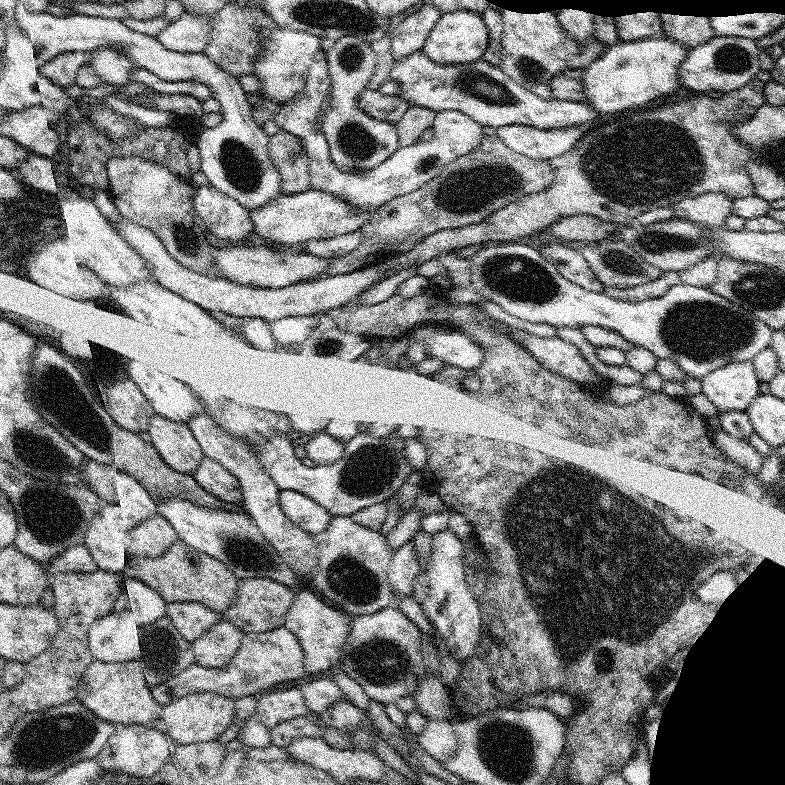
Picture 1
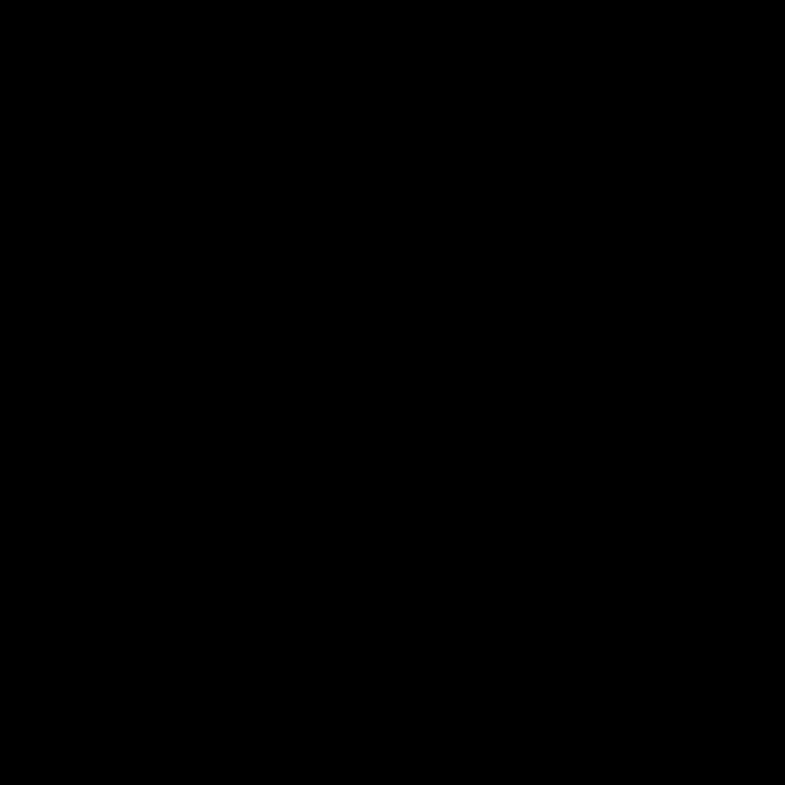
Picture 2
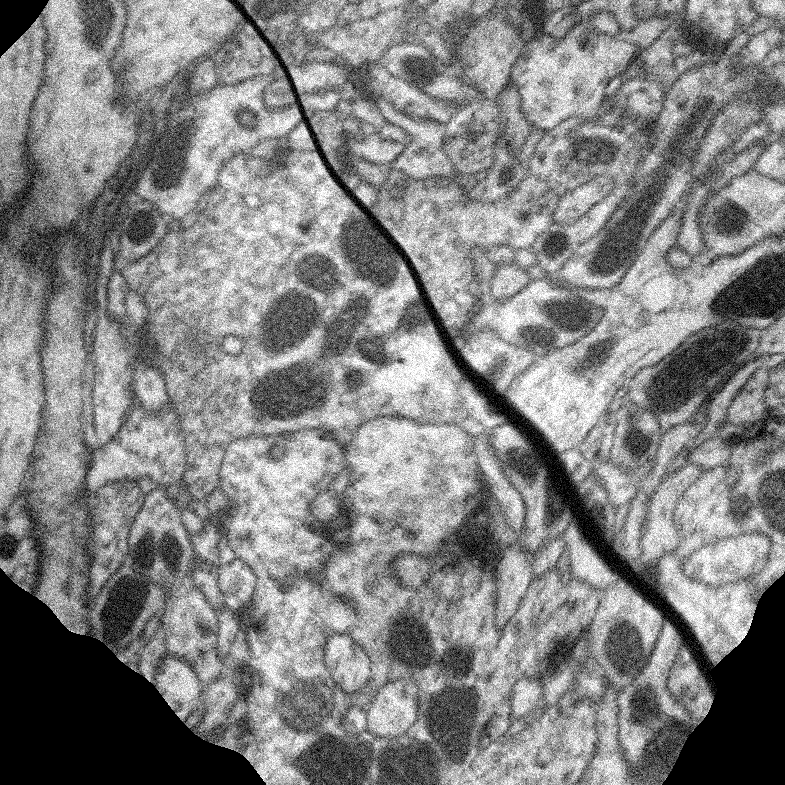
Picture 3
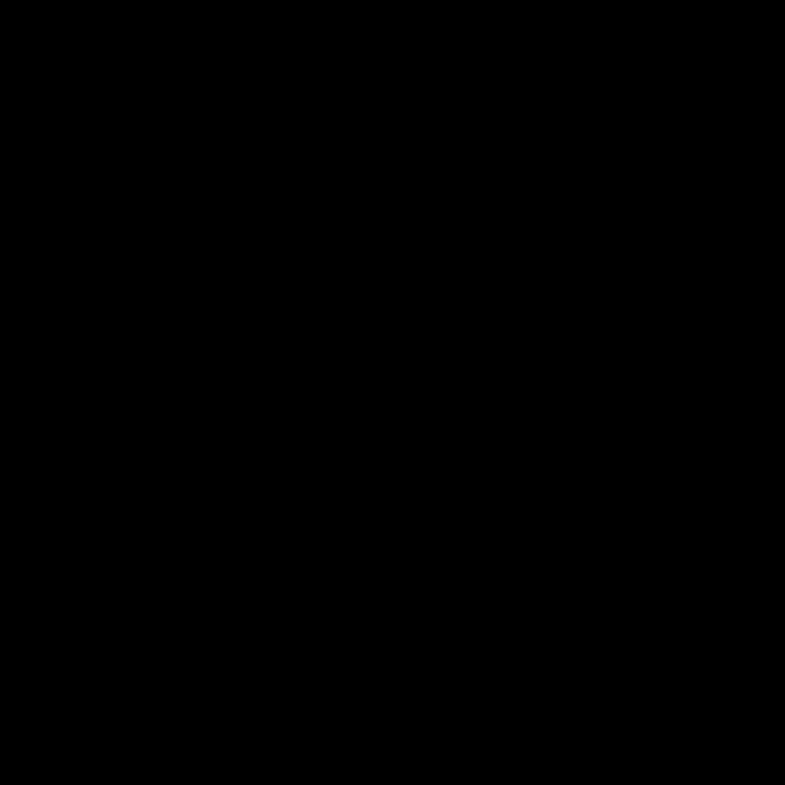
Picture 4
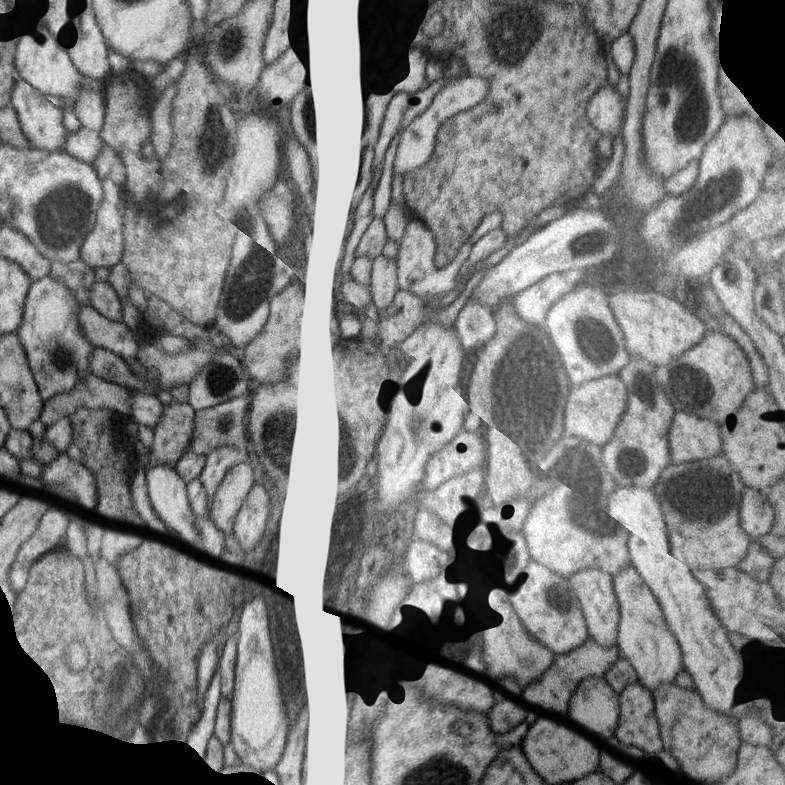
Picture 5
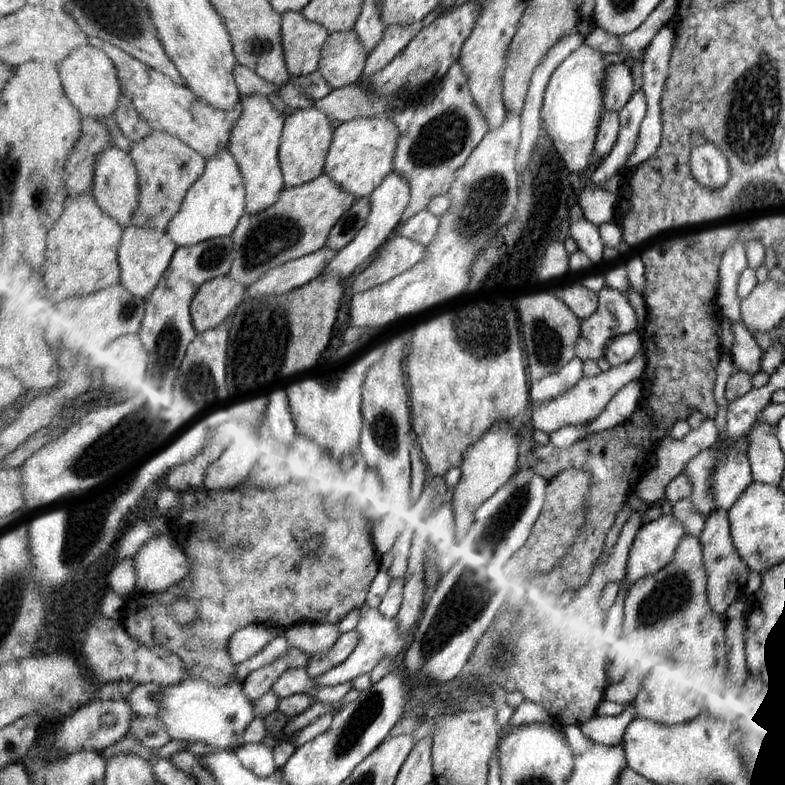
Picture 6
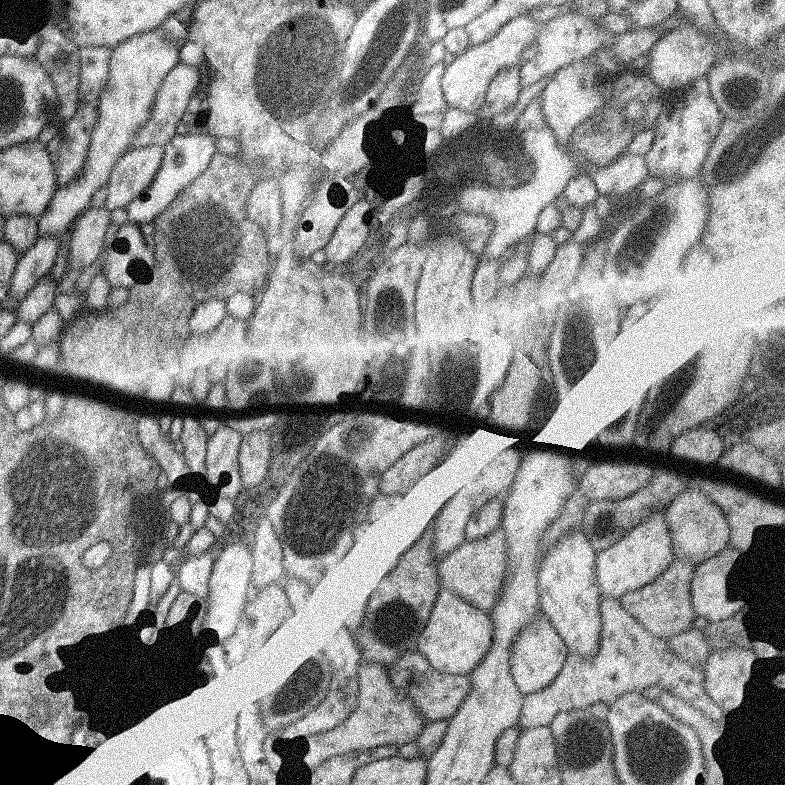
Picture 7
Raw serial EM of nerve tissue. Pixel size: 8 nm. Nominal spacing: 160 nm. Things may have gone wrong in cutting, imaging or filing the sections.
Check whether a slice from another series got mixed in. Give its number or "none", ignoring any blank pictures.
3

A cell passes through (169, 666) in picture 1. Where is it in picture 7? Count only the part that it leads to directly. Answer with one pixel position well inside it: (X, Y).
(662, 607)

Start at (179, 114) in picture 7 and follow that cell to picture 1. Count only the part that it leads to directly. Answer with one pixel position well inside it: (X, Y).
(532, 47)

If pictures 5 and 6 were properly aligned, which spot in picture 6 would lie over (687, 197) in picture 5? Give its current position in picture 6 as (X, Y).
(80, 481)

